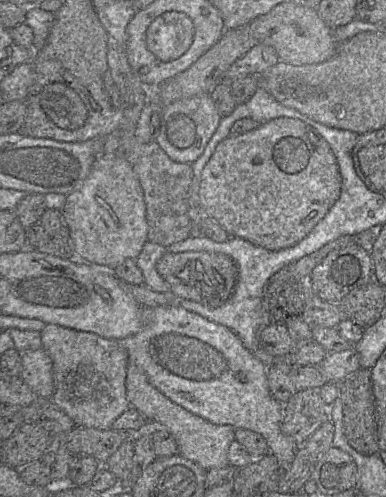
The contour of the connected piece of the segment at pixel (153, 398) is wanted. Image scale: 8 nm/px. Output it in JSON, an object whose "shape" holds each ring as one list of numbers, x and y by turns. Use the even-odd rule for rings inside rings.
{"shape":[[131,362,127,365,126,395,130,406,138,410,149,423,156,423,172,434,177,442,179,455,205,470,229,465,228,451,235,440,234,427,212,424,175,404,152,386,147,376]]}

